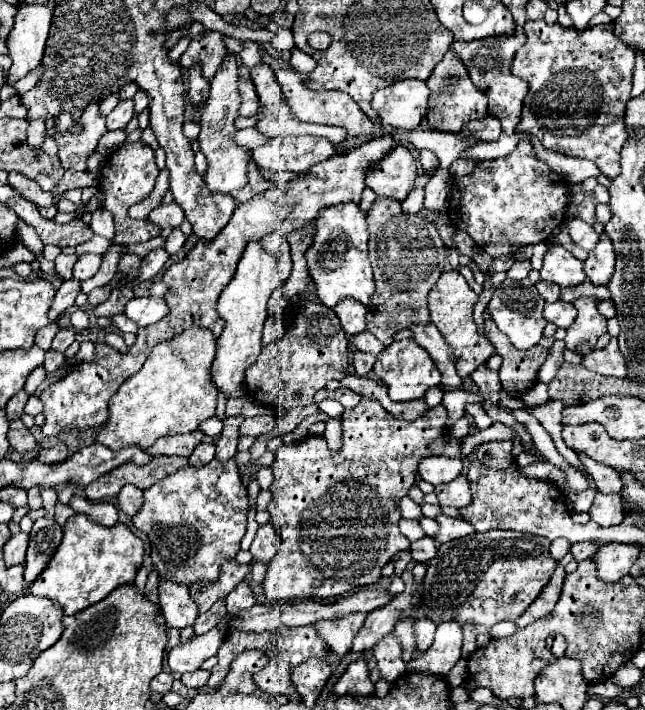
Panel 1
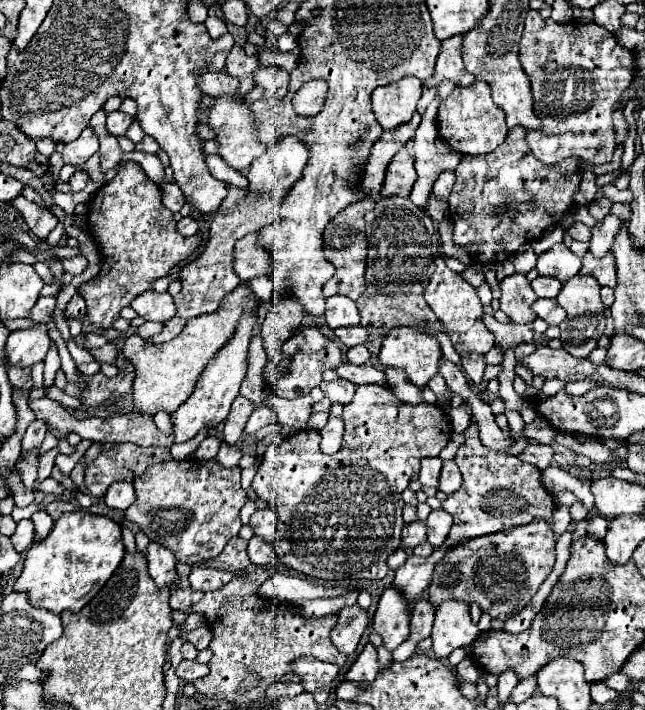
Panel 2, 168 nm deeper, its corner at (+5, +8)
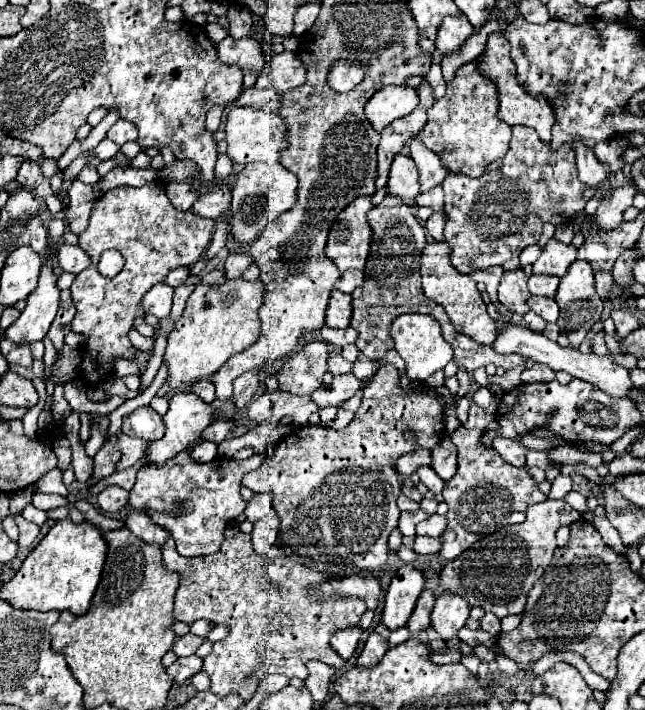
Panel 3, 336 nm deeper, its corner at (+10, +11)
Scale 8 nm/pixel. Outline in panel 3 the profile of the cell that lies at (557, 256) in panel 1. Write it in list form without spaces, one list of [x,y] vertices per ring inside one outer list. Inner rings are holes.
[[[552,238],[544,248],[540,258],[532,264],[534,274],[552,274],[552,276],[566,276],[570,264],[576,260],[576,248],[572,244],[562,244]]]

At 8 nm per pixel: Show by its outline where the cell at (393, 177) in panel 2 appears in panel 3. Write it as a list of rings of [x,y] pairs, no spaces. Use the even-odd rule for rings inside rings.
[[[404,154],[394,156],[386,188],[388,188],[388,194],[398,196],[402,202],[412,202],[420,194],[418,170],[410,156],[404,156]]]

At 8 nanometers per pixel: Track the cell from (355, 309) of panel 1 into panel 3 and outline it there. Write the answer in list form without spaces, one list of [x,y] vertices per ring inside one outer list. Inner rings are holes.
[[[334,290],[330,294],[330,302],[328,302],[328,310],[326,310],[328,328],[348,328],[350,314],[352,314],[350,300],[352,300],[350,294],[342,294],[338,290]]]

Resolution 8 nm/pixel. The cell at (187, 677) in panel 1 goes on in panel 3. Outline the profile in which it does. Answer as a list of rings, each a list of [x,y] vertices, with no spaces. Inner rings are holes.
[[[190,656],[190,658],[178,658],[174,664],[170,664],[166,668],[166,672],[176,680],[176,682],[186,682],[190,680],[194,674],[198,674],[202,670],[202,658],[198,656]]]

